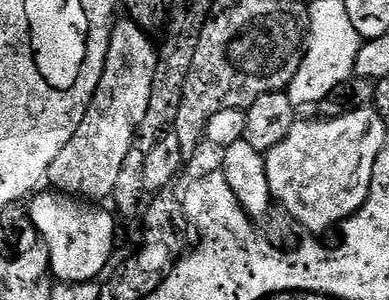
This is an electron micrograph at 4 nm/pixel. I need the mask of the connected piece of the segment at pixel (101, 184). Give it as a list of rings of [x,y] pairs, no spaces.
[[[120,21],[113,25],[102,80],[86,116],[48,169],[46,182],[52,185],[49,187],[53,191],[81,200],[107,199],[111,195],[114,184],[118,184],[118,172],[122,172],[122,160],[126,160],[126,152],[130,152],[136,129],[142,116],[146,116],[146,104],[150,102],[157,43],[138,28],[138,24]]]

